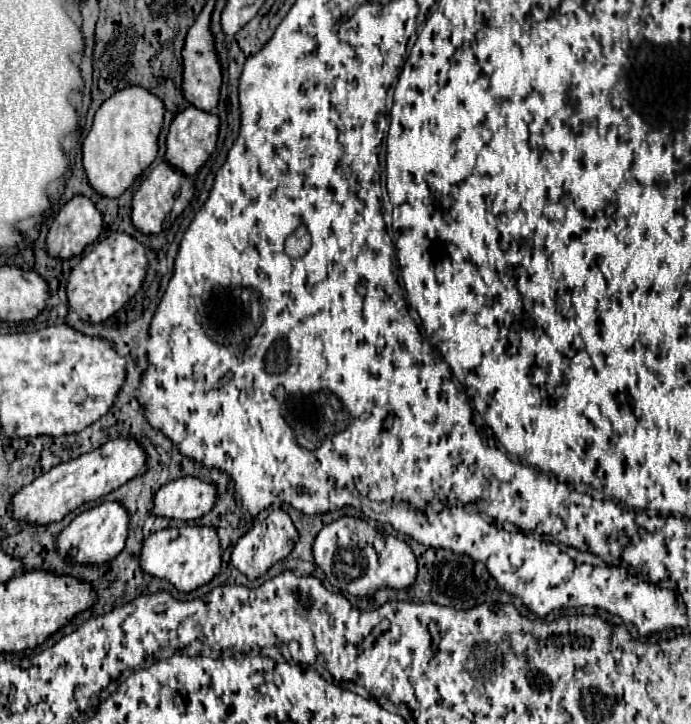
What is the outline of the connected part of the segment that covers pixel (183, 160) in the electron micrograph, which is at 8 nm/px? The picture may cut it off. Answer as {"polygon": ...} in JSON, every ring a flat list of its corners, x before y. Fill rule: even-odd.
{"polygon":[[189,106,183,112,179,112,167,134,167,162,171,162,175,168,185,172,187,176,193,176,197,168,201,168,207,162,207,158,211,156,211,152,215,150,219,126,221,126,219,116,199,110,195,106]]}

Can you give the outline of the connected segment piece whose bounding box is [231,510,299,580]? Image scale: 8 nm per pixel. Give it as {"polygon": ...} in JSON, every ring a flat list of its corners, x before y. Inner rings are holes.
{"polygon":[[273,510,263,522,255,524,247,534,243,534,239,538,239,542,235,544,233,548,233,554,231,554,231,562,237,570,241,570,249,580,255,580,259,576,263,576,275,562,283,560,285,556,291,554,293,546,295,546,295,540,293,538,299,538,299,532,297,528,293,526,291,522,291,516,285,512,285,510]]}

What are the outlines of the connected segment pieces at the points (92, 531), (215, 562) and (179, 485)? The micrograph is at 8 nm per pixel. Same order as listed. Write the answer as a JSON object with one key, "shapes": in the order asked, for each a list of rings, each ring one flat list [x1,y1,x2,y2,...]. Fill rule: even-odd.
{"shapes":[[[101,502,91,510,81,512,57,538,57,548,63,556,73,556,79,564,103,564,113,560,125,546,129,534,129,512,121,502]],[[171,526,161,532,155,532,143,544,141,568,151,576,169,580,181,592,191,592,211,582,213,576,217,576,221,570,219,536,213,526]],[[183,476,165,484,155,494,153,514,175,520,197,520,217,502,217,484]]]}

